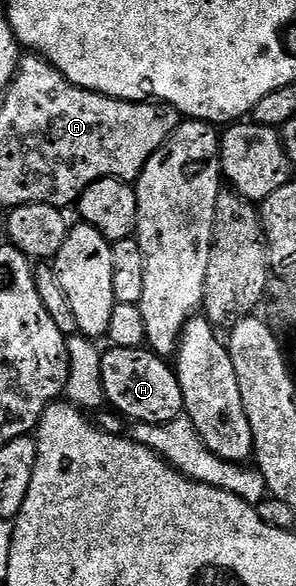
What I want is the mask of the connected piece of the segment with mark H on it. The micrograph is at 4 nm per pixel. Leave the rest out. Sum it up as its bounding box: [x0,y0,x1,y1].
[100,347,184,424]

